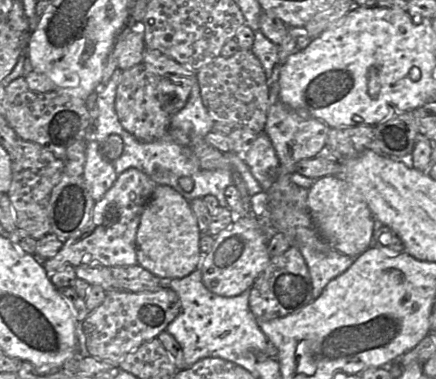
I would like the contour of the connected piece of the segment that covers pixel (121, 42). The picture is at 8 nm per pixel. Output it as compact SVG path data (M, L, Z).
M141 22L130 24L130 28L121 30L113 46L117 59L117 68L124 71L143 62L145 48Z

